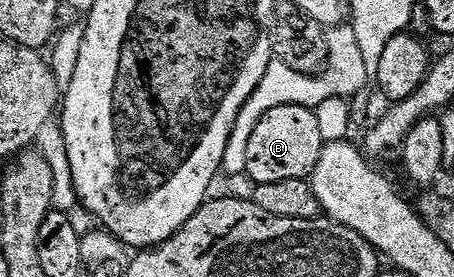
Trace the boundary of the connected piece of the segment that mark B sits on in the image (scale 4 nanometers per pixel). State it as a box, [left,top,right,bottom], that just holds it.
[246,105,327,186]

